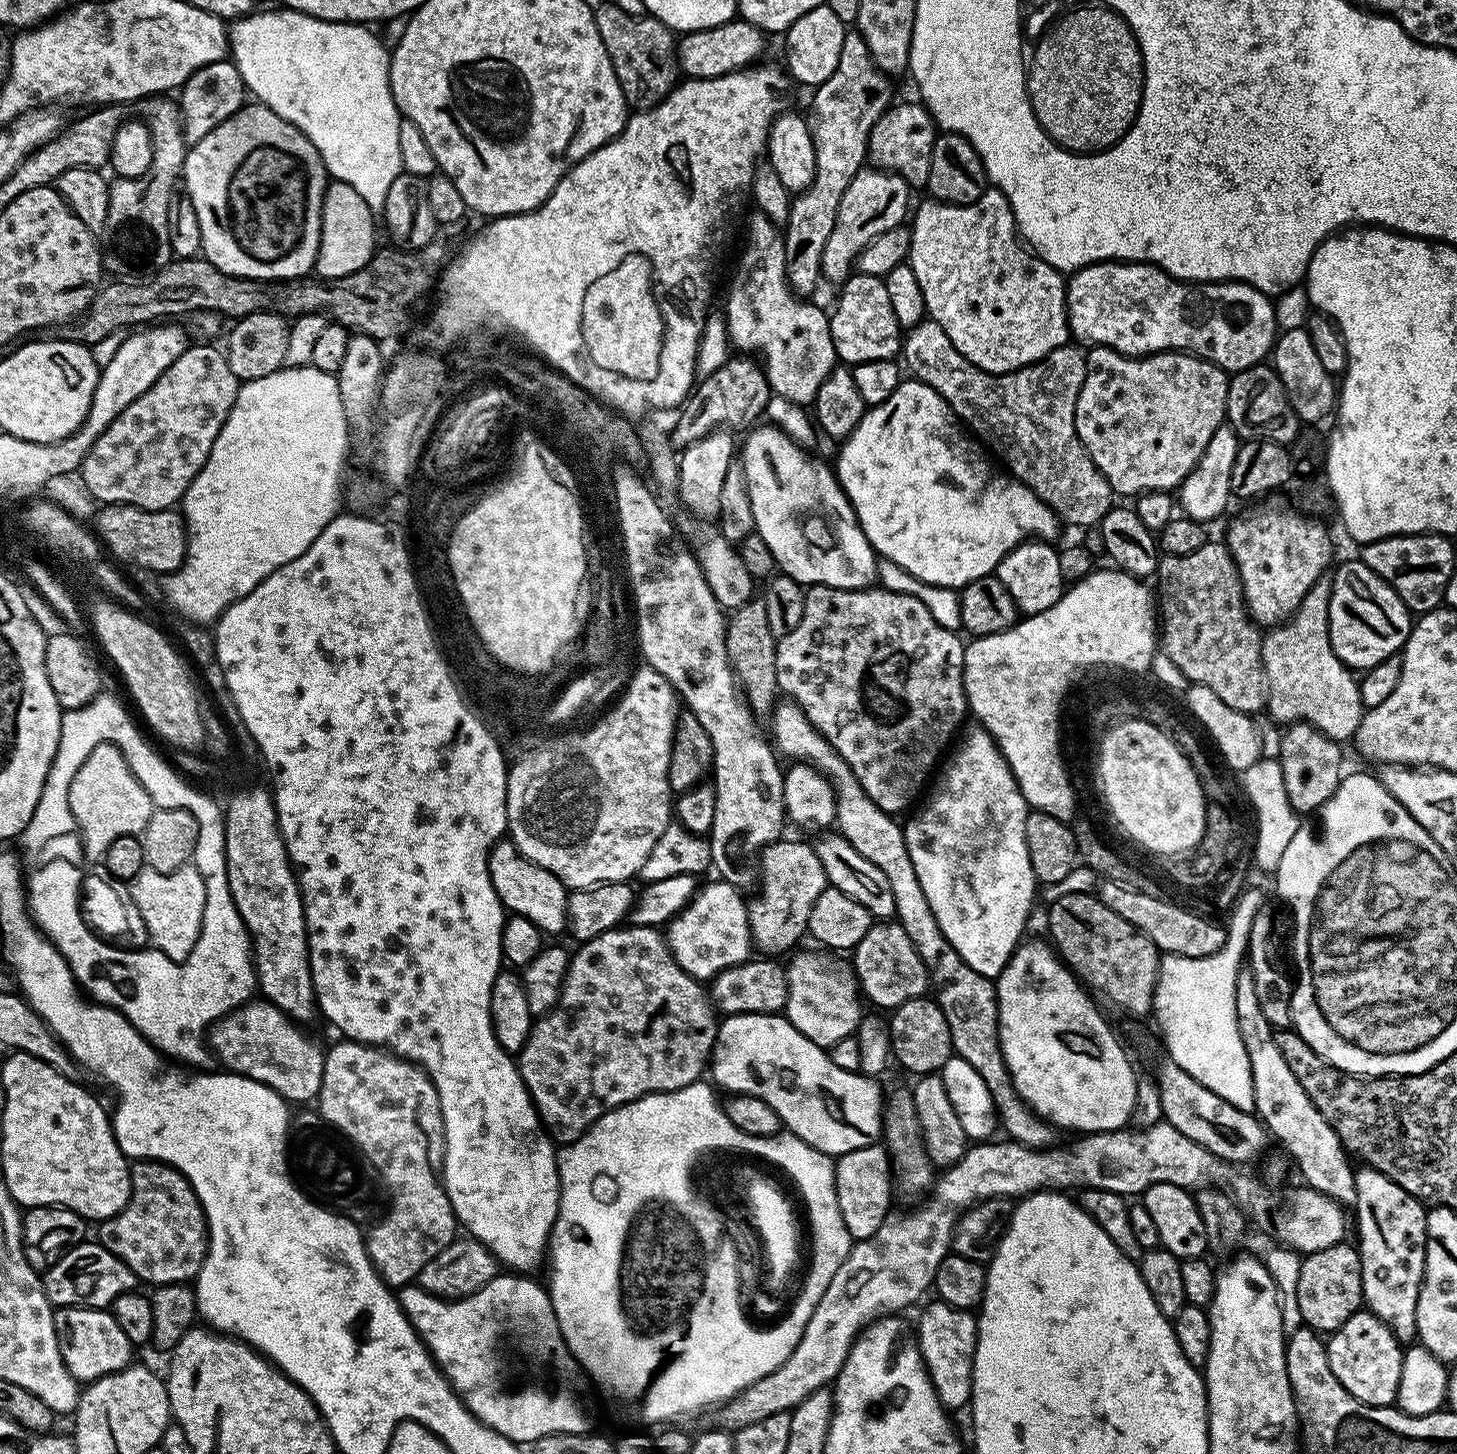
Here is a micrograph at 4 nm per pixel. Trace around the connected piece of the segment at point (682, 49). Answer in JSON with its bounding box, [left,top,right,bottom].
[676,18,765,80]

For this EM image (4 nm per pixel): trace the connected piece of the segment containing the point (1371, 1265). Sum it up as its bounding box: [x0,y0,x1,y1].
[1354,1166,1428,1342]

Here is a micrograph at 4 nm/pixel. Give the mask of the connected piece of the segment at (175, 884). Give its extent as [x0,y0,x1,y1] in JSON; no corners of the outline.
[128,863,205,963]

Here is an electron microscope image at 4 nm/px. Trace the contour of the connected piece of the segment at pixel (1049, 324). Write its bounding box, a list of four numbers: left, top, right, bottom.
[907,187,1070,372]

